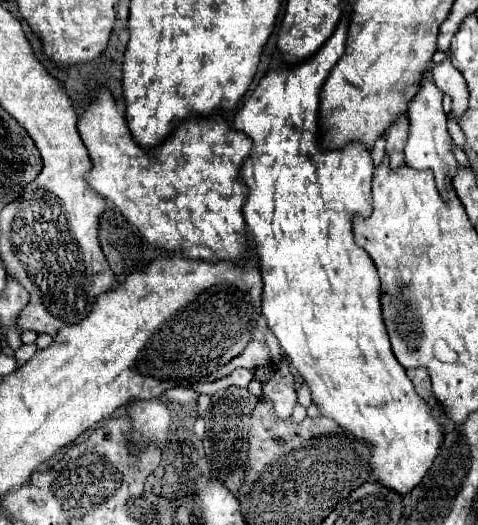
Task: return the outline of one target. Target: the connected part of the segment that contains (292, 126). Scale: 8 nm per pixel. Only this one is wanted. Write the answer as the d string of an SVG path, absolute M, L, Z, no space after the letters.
M343 18L335 30L335 34L325 42L325 46L313 54L313 58L297 64L297 66L279 66L277 70L269 72L267 76L261 78L261 82L257 84L255 92L243 102L243 106L239 108L239 112L235 114L233 126L241 132L245 132L251 142L251 154L247 158L247 162L251 162L251 168L241 168L239 172L239 180L249 188L249 196L247 202L243 206L243 218L245 222L251 226L253 232L253 242L255 242L255 250L259 256L259 266L261 266L261 276L263 276L263 316L267 318L269 328L273 330L273 334L277 336L281 348L285 350L287 358L291 360L293 368L301 374L303 382L309 386L311 390L311 398L313 404L319 408L321 416L327 416L331 420L335 420L345 432L353 434L357 440L369 444L371 448L371 458L369 458L369 468L371 468L371 476L375 478L375 482L381 482L381 486L391 488L393 492L407 496L427 474L427 470L433 466L433 460L439 456L439 444L443 440L443 426L439 424L439 420L431 414L429 404L417 396L413 382L407 378L403 366L397 362L397 358L393 356L391 350L391 342L389 336L385 332L385 324L383 324L383 316L381 316L381 284L379 284L379 276L375 270L373 260L369 258L369 254L365 250L361 250L355 240L353 240L353 216L361 214L363 218L369 216L373 202L371 202L371 178L373 178L373 162L371 162L371 154L365 146L361 144L347 144L341 150L323 150L319 140L317 140L317 104L319 104L319 92L321 86L327 78L327 72L331 72L331 68L337 64L337 60L343 54L343 44L345 44L345 36L347 36L347 18Z

